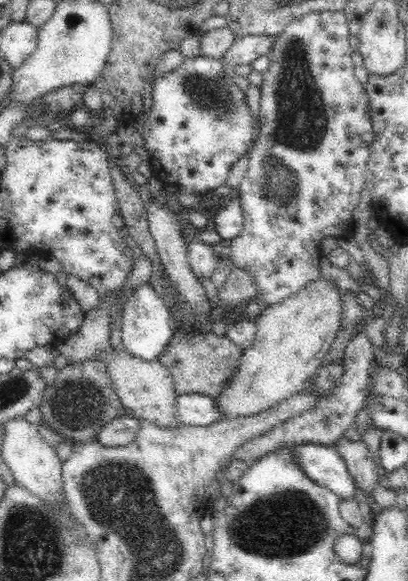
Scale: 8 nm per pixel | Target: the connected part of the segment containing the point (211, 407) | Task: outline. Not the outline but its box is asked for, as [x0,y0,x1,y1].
[173,394,222,426]

